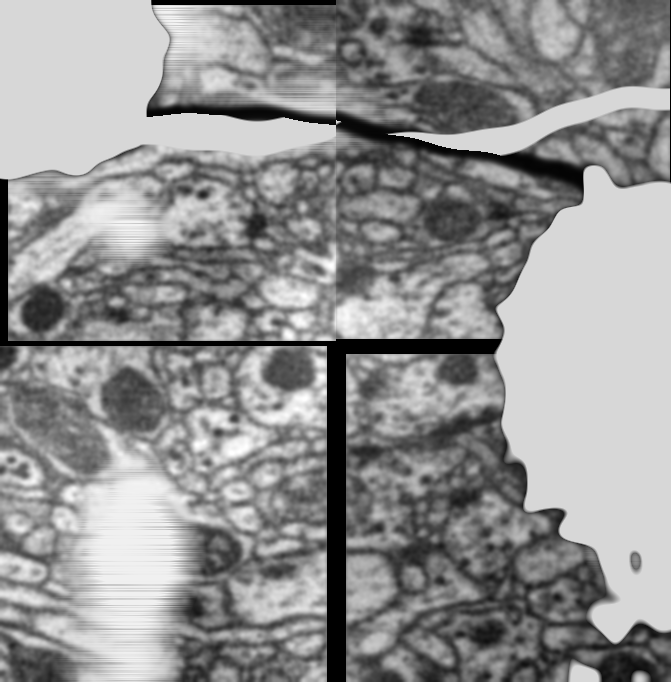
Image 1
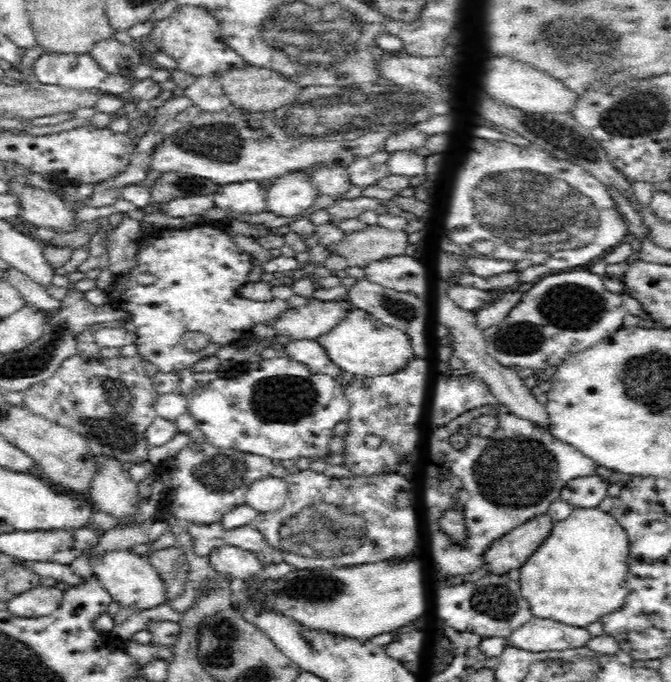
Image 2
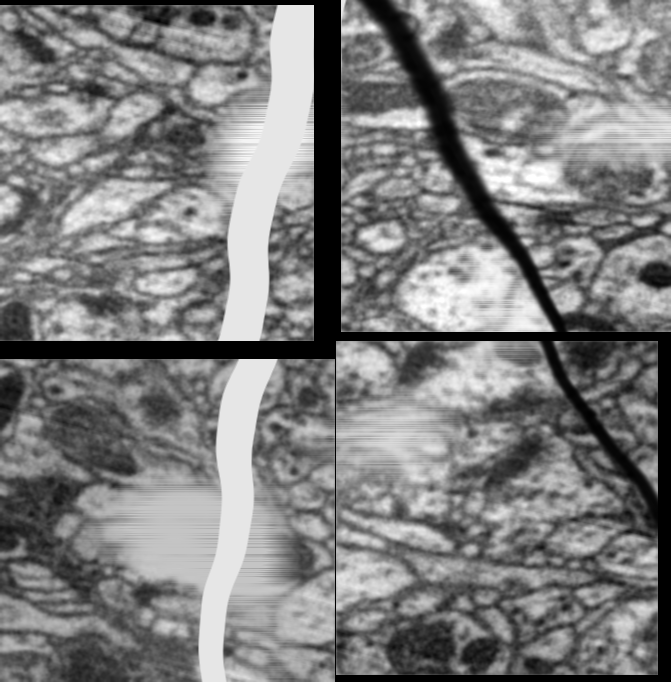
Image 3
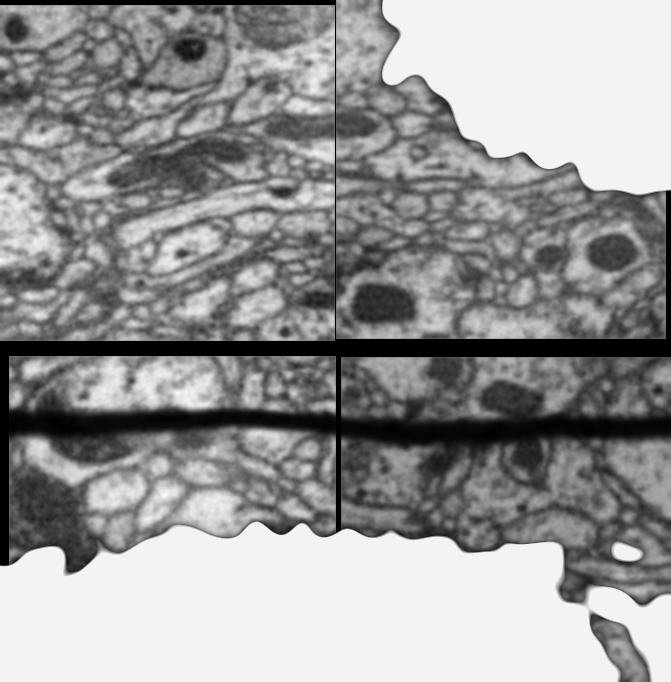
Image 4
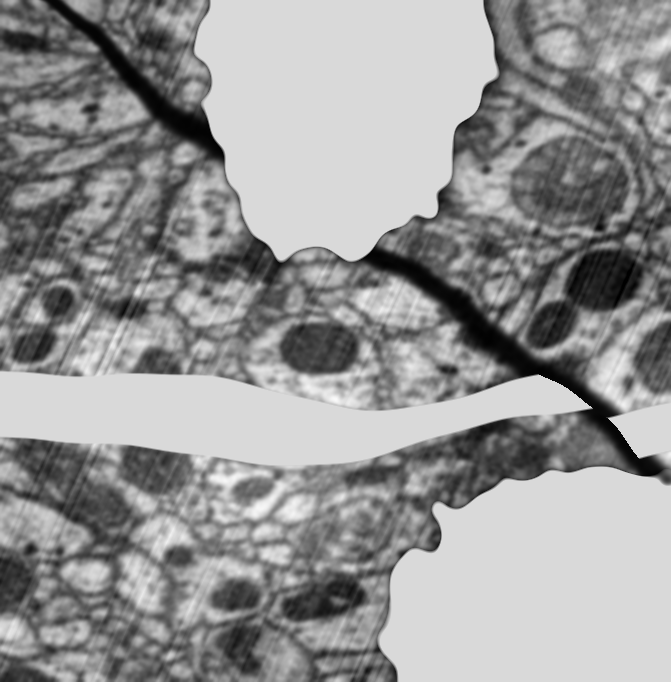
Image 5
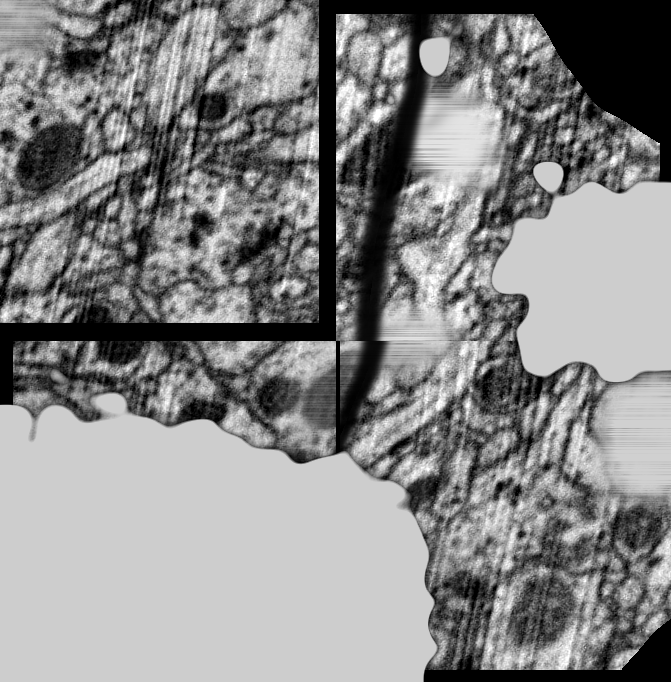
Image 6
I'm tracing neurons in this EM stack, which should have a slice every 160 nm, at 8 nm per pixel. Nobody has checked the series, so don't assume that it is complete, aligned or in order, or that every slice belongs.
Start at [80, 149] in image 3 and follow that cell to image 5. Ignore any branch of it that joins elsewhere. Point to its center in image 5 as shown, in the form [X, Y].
[26, 145]

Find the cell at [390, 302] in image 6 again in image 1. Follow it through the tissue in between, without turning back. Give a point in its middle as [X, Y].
[151, 296]

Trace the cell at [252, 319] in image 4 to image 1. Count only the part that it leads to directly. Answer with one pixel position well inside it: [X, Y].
[282, 292]

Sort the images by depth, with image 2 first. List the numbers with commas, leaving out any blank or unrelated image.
2, 5, 1, 3, 4, 6

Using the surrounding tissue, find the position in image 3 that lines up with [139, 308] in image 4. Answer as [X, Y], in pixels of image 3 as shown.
[118, 271]

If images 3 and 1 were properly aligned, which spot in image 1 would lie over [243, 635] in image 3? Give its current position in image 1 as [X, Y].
[177, 623]

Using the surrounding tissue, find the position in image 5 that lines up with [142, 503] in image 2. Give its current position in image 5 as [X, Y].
[175, 528]

